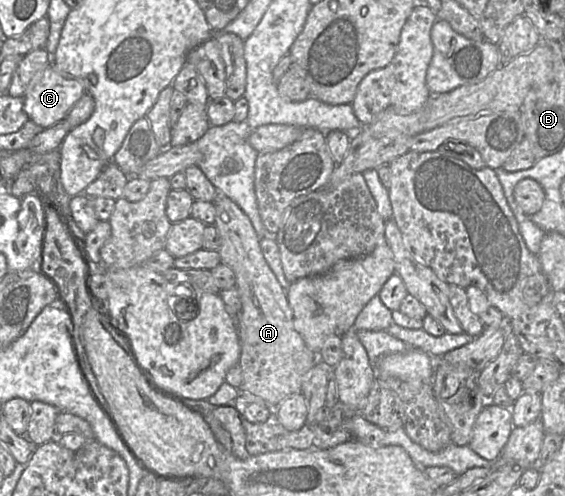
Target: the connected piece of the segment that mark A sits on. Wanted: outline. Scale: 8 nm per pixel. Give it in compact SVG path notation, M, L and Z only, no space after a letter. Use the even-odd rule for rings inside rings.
M219 194L215 206L214 226L220 236L218 249L221 263L230 267L236 276L242 308L238 316L241 355L241 391L255 395L270 409L287 397L300 393L304 375L318 362L318 354L309 350L295 329L293 312L286 290L267 264L258 237L249 217L231 199Z

